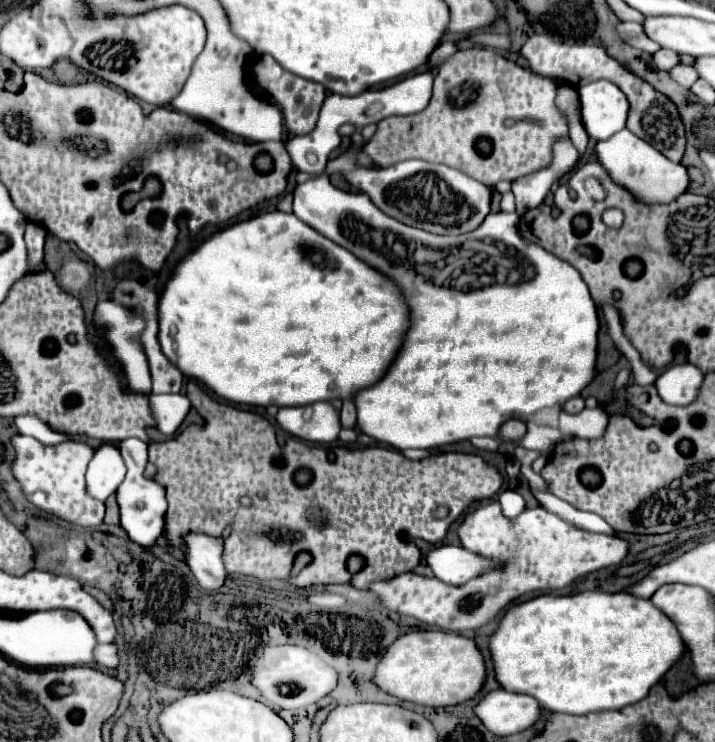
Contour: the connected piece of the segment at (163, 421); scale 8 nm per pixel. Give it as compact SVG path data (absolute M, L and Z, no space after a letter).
M151 394L149 408L153 408L157 430L165 436L171 436L187 416L191 402L185 394Z

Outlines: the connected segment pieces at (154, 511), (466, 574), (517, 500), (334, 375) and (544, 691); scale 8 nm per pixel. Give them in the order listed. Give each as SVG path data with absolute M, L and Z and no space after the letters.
M127 438L119 444L121 456L127 466L127 476L117 488L117 504L119 504L119 514L121 514L121 528L127 532L131 542L149 548L155 544L155 540L163 532L163 516L167 510L167 500L163 494L163 488L157 486L155 480L145 480L143 478L143 468L147 464L147 444L139 438Z
M437 546L425 556L433 574L447 584L465 584L469 578L489 570L491 564L485 558L461 548L461 546Z
M503 492L499 496L499 502L501 502L501 508L503 508L503 514L509 516L509 518L515 518L523 508L525 508L525 500L517 494L517 492Z
M267 212L259 214L255 218L237 222L221 232L211 234L203 244L199 244L193 252L183 256L179 264L175 266L173 274L163 286L163 292L157 300L157 316L159 316L159 342L161 342L161 352L181 370L181 374L195 378L203 382L207 388L211 388L217 396L225 398L227 402L233 404L249 404L249 406L307 406L319 400L333 400L341 398L343 408L341 408L341 428L355 428L355 406L353 406L353 394L361 388L367 388L375 384L389 364L393 362L401 338L405 330L409 328L409 310L405 308L405 302L401 300L401 292L397 286L383 276L381 272L373 270L365 262L357 260L351 252L341 248L339 244L331 242L305 222L301 222L293 212Z
M581 592L575 596L553 596L553 594L543 594L537 596L533 600L521 602L511 606L505 616L501 618L497 630L491 634L489 638L489 652L491 652L491 660L493 660L493 668L495 668L495 680L501 684L501 688L517 692L517 694L529 694L533 698L537 698L539 706L543 710L551 710L551 712L563 712L563 714L573 714L573 716L583 716L589 712L603 712L603 710L619 710L625 708L629 704L635 704L639 700L643 700L651 686L657 684L663 674L681 658L681 654L685 652L685 644L677 632L677 628L673 626L673 622L661 612L657 610L651 600L643 600L643 598L635 598L627 592L619 592L619 594L605 594L605 592Z

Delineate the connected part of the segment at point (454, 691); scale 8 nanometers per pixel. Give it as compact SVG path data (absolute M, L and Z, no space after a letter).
M415 630L399 636L385 658L377 664L373 678L379 690L399 700L423 706L451 706L471 700L485 682L485 662L475 642L441 630Z

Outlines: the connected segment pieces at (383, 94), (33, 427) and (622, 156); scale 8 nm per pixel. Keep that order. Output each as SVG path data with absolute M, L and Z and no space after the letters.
M425 70L425 72L419 72L419 74L407 76L407 78L399 80L399 82L395 82L393 86L385 86L381 90L365 90L365 92L361 92L357 96L329 94L327 96L329 100L323 102L317 128L311 134L307 134L307 136L293 136L291 140L287 140L285 148L287 148L289 156L291 156L293 166L299 172L321 174L323 168L325 168L325 162L329 160L333 150L339 148L339 134L337 134L339 126L353 124L356 130L350 139L356 144L361 144L363 141L361 130L367 124L377 124L379 120L383 120L387 116L407 116L407 114L421 112L429 104L431 86L433 86L433 72Z
M35 416L26 420L16 417L15 424L18 428L19 434L34 437L46 446L55 446L59 444L59 442L65 442L65 440L67 440L65 434L51 430L48 424L45 424Z
M627 128L613 134L605 142L597 142L595 152L597 152L597 160L603 162L605 170L611 174L611 179L627 188L629 192L635 192L641 202L649 202L649 204L663 202L663 204L667 204L687 190L689 176L687 176L685 166L667 160L661 152L657 152L649 144L643 144L643 140L633 136Z

